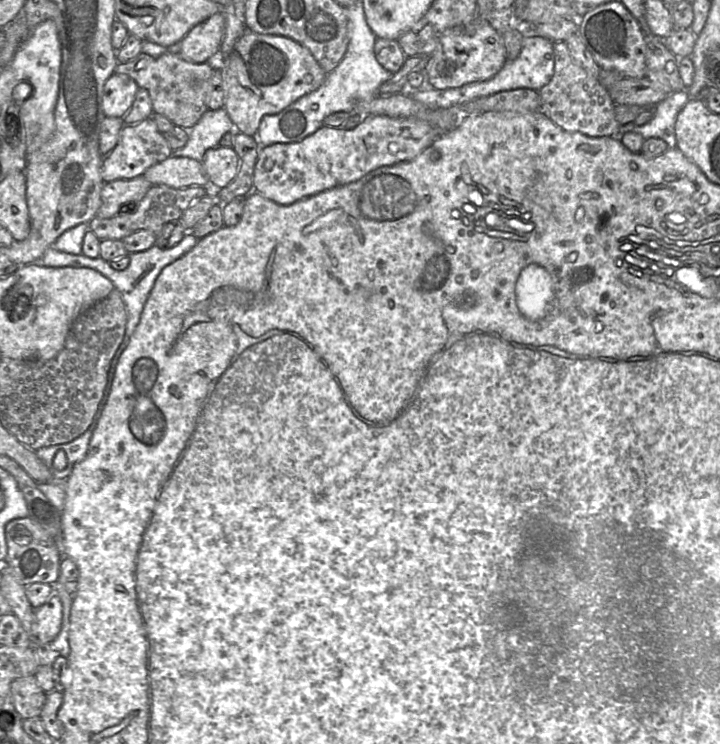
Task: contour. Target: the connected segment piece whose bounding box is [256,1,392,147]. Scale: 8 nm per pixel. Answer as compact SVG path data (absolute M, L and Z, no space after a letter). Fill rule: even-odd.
M361 1L346 9L349 42L341 62L326 75L322 85L302 96L275 115L262 118L256 138L262 147L276 143L295 143L316 132L324 119L336 112L355 113L355 101L372 100L378 96L379 87L388 81L392 73L384 69L374 55L375 34L367 25Z

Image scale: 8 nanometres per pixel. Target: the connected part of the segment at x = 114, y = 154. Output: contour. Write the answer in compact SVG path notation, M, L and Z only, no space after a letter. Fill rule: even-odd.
M152 117L137 124L125 125L119 133L114 149L103 158L101 177L104 183L119 179L133 179L151 166L164 161L173 154L165 136L161 133Z

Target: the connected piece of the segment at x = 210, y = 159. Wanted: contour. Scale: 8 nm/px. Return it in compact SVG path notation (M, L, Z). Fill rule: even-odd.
M218 145L206 151L202 164L211 192L221 191L236 177L241 159L231 147Z

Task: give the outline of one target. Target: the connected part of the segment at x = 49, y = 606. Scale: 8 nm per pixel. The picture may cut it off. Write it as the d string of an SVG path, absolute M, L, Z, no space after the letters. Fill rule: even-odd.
M57 594L34 610L32 638L42 643L52 643L62 628L63 606Z

